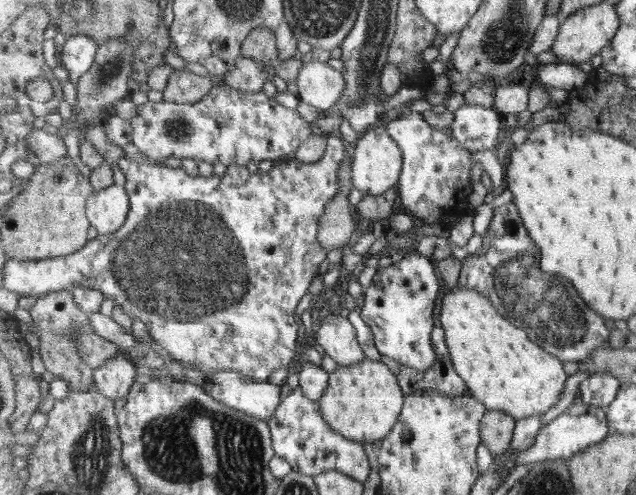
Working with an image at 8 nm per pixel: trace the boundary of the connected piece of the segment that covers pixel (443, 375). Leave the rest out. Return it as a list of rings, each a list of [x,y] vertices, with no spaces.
[[[437,327],[432,333],[432,344],[437,351],[437,361],[428,370],[418,370],[402,365],[398,379],[406,396],[412,396],[425,389],[439,390],[449,397],[461,397],[469,391],[468,384],[453,364],[450,349],[446,343],[444,327]]]

